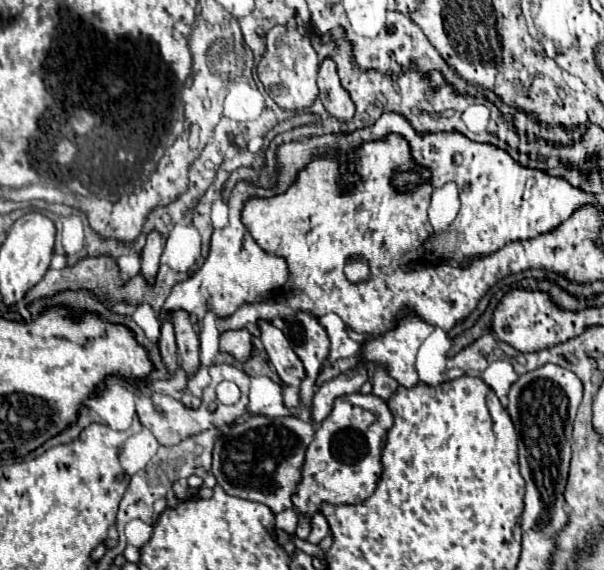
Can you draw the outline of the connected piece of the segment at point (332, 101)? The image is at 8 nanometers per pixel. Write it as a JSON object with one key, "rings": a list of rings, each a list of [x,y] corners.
{"rings":[[[327,58],[321,64],[317,86],[319,86],[319,98],[325,106],[325,110],[339,122],[345,122],[345,124],[351,122],[353,114],[355,114],[355,106],[353,106],[349,94],[341,88],[341,82],[339,82],[339,76],[335,70],[335,62],[331,58]]]}

